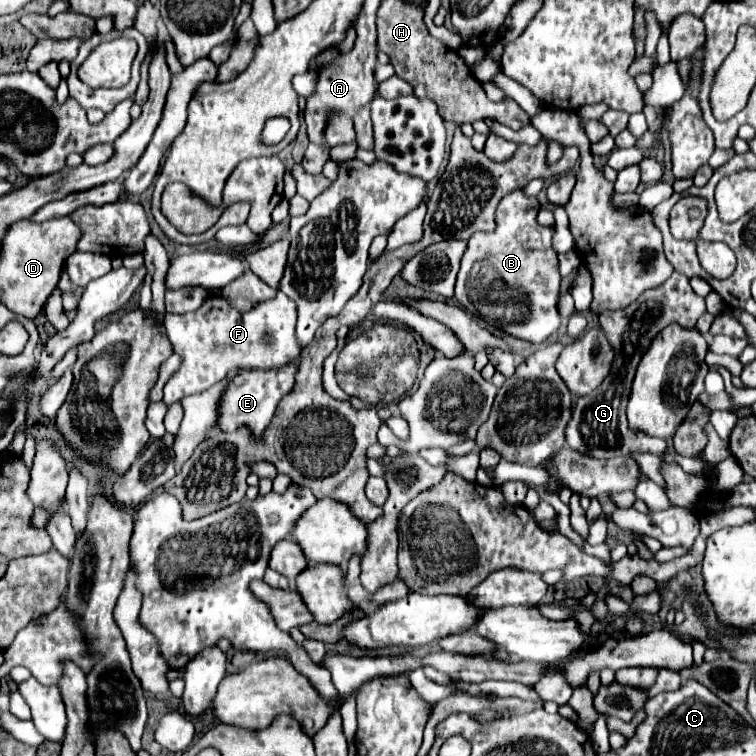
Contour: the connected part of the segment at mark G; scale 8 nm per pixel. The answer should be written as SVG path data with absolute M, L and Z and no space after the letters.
M674 272L662 286L654 290L646 290L642 298L632 302L630 306L614 312L600 312L598 322L606 330L608 338L612 340L616 348L616 358L612 364L610 376L596 388L592 394L582 396L576 400L572 408L572 420L566 428L566 442L580 450L582 454L594 456L594 458L614 458L618 456L628 456L634 452L650 452L660 458L666 454L666 440L662 438L652 438L642 432L634 432L628 428L626 420L626 404L630 396L630 386L634 380L636 366L648 348L648 344L658 336L658 332L672 322L682 324L684 328L694 328L696 320L706 312L704 298L698 296L690 284L688 278Z

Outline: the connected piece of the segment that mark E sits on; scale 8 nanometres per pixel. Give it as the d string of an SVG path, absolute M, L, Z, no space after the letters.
M296 362L282 366L282 368L276 368L276 370L242 370L234 378L230 388L226 390L226 396L220 402L218 428L222 432L234 432L246 424L246 426L250 426L250 430L256 436L260 436L264 432L264 428L270 424L280 398L284 398L294 388L296 370L298 370Z

